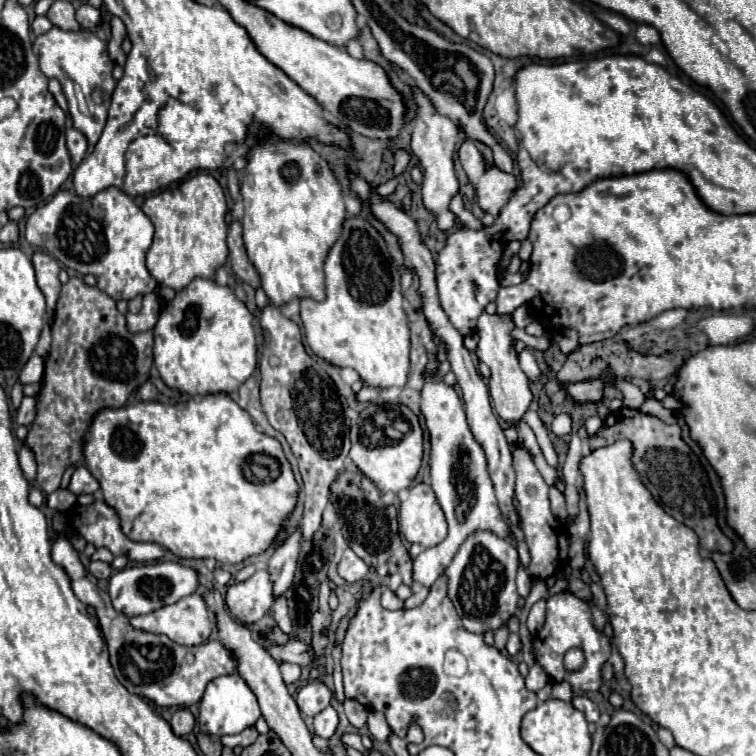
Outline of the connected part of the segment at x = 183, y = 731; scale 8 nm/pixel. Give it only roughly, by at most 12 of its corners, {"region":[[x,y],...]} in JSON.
{"region":[[188,708],[172,714],[170,724],[178,736],[194,730],[196,718]]}

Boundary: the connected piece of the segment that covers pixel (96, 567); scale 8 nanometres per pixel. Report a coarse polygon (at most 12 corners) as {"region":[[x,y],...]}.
{"region":[[92,562],[90,574],[96,578],[112,576],[112,568],[106,562]]}

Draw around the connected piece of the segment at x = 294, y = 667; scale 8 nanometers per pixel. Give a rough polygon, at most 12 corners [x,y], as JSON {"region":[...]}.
{"region":[[298,664],[279,666],[286,684],[300,678]]}

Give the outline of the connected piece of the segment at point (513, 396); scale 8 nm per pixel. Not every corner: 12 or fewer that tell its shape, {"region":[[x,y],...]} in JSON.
{"region":[[480,314],[476,356],[492,406],[512,426],[532,402],[504,314]]}

